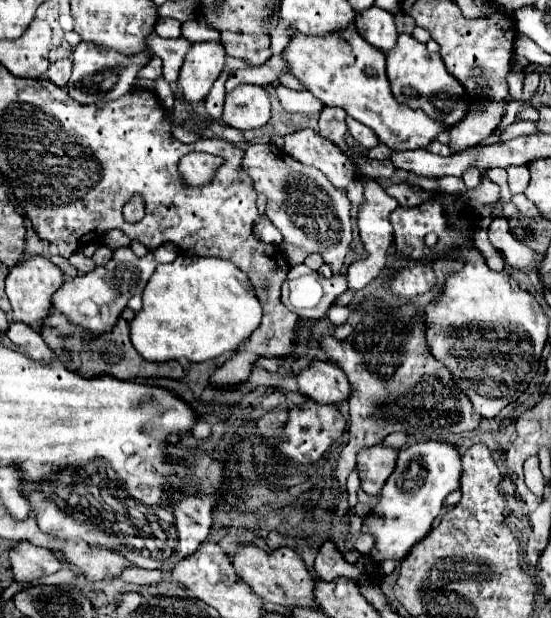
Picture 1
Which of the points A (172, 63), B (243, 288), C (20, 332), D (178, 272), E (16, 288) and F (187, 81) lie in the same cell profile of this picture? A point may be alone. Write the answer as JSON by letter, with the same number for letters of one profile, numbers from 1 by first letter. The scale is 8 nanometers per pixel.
{"A":1,"B":2,"C":3,"D":2,"E":4,"F":5}

